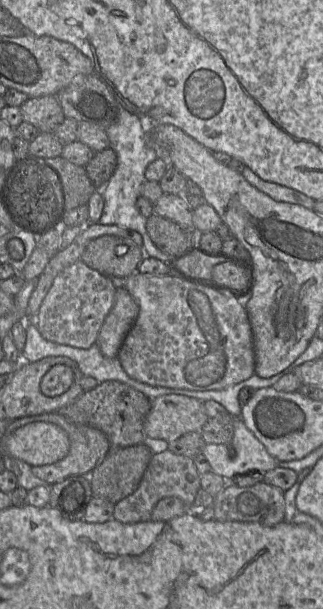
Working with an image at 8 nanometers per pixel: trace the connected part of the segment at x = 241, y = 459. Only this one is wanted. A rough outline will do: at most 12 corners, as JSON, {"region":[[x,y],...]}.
{"region":[[240,418],[229,443],[202,454],[225,479],[278,468]]}

